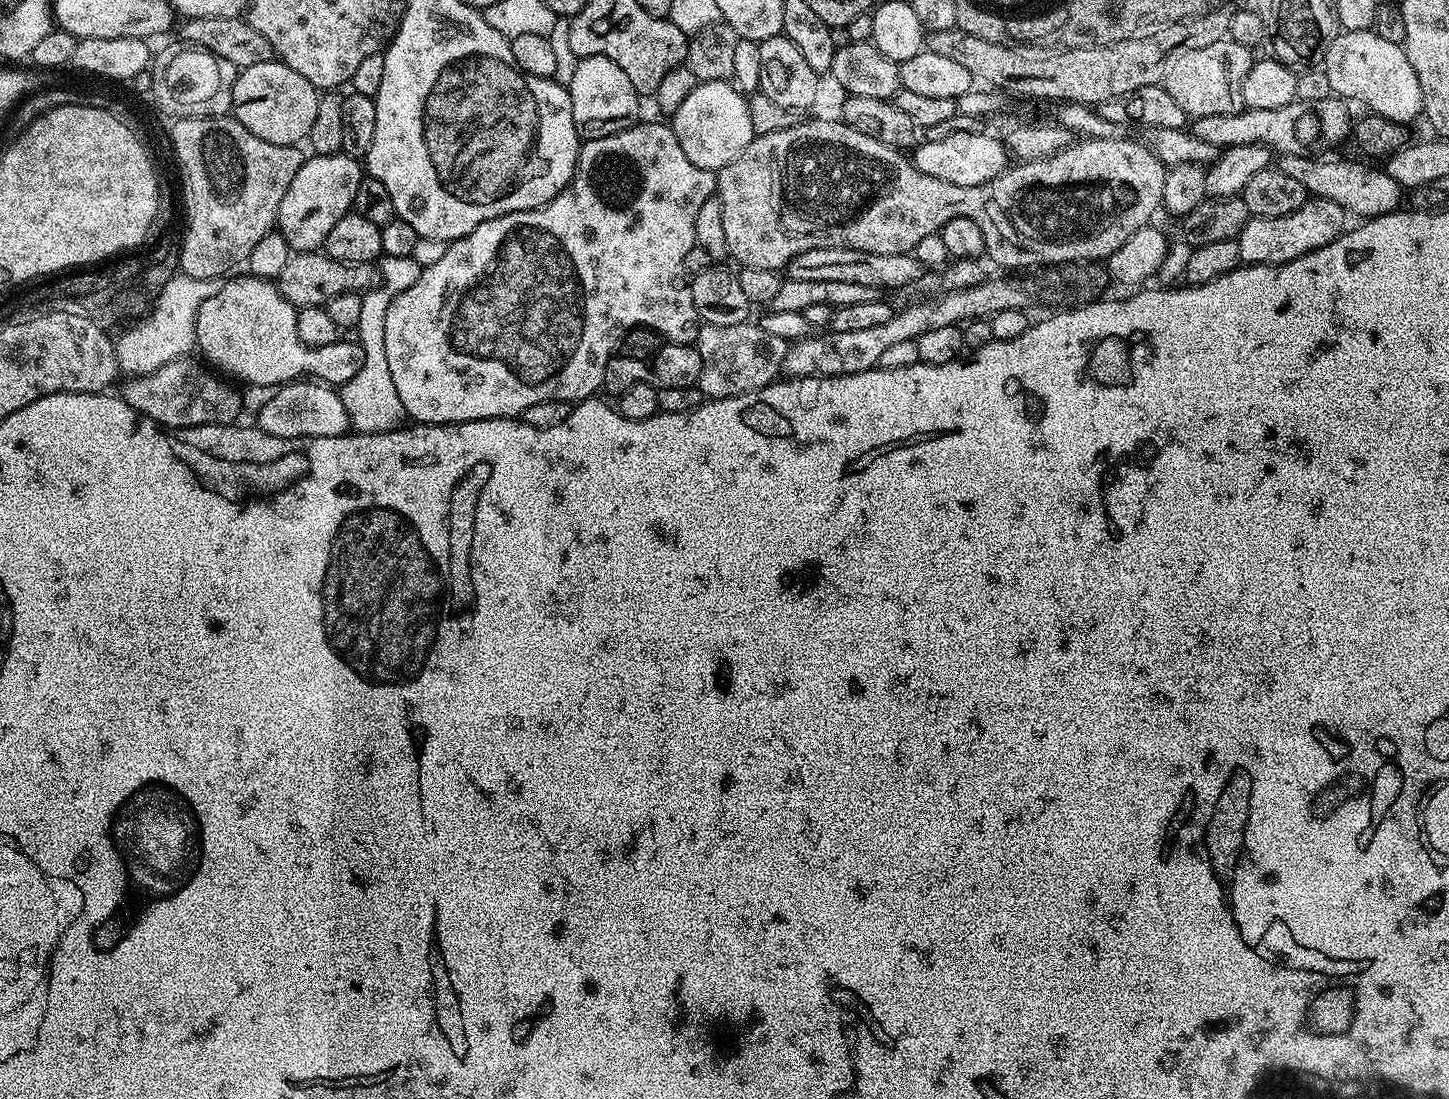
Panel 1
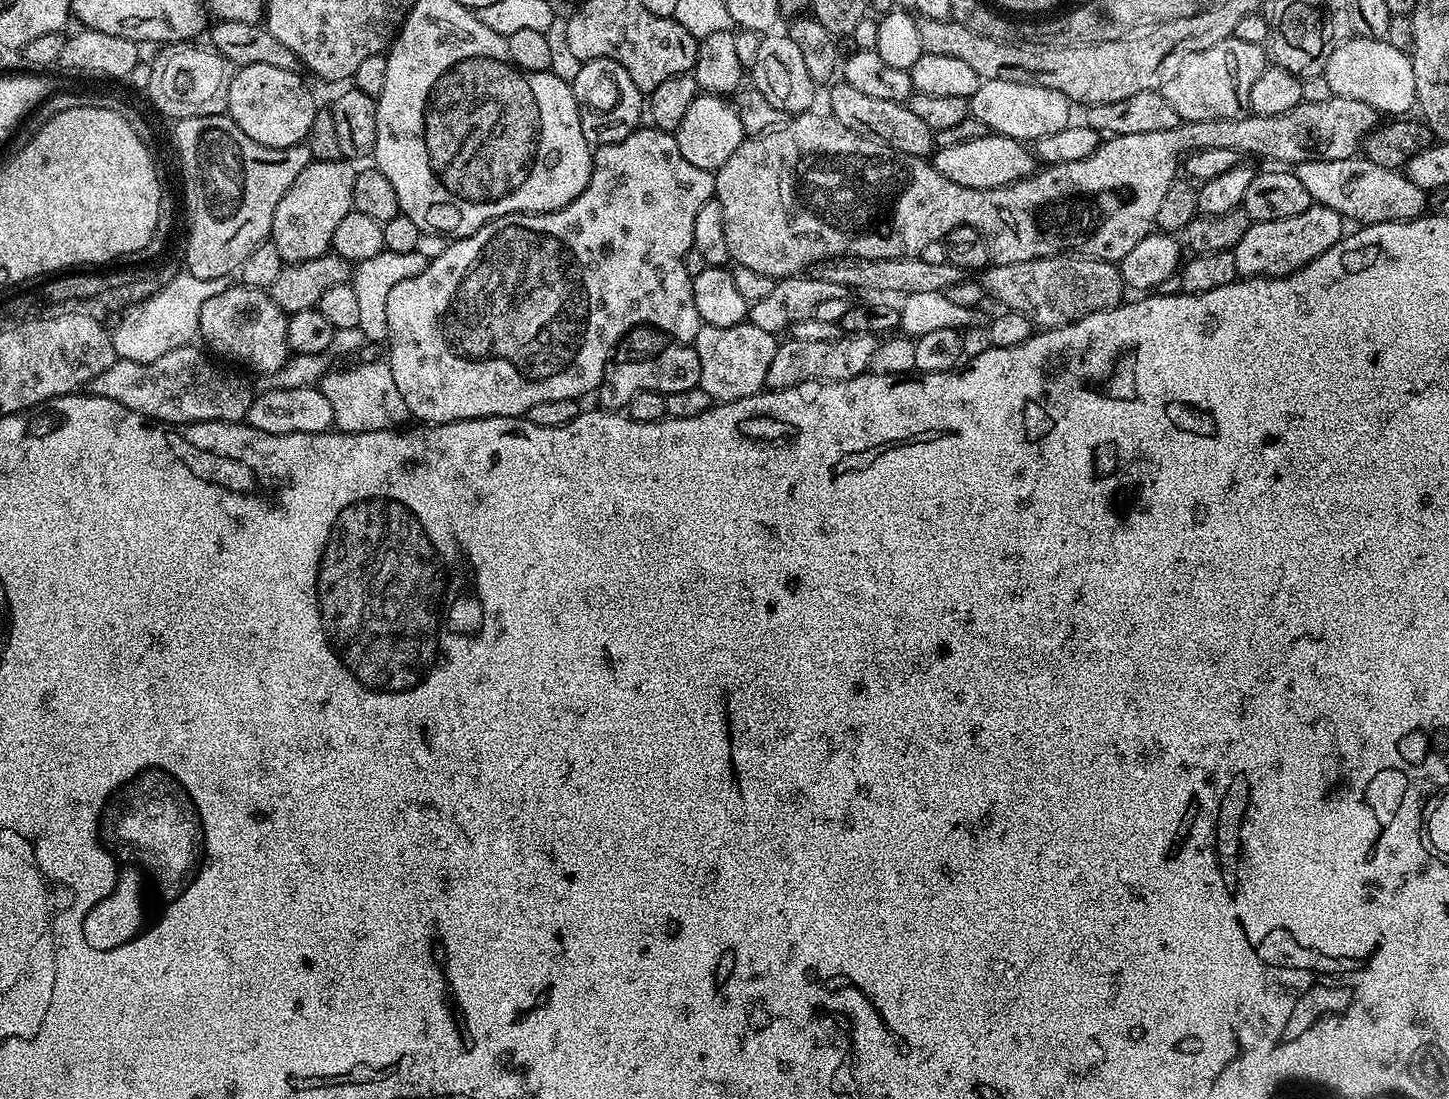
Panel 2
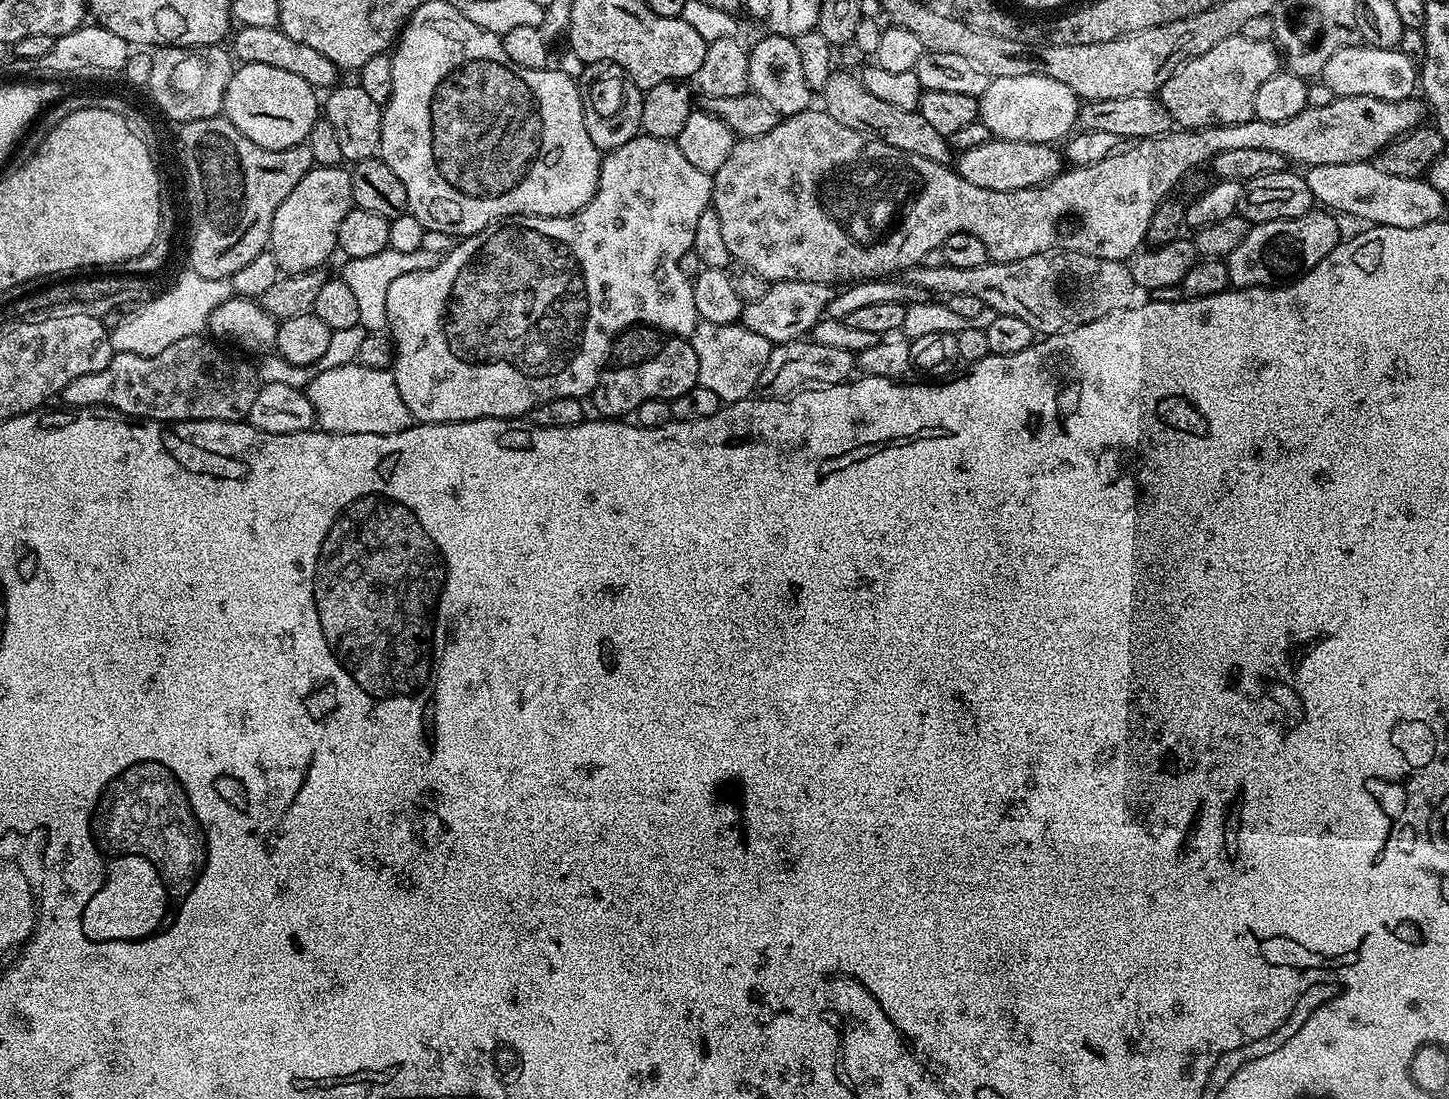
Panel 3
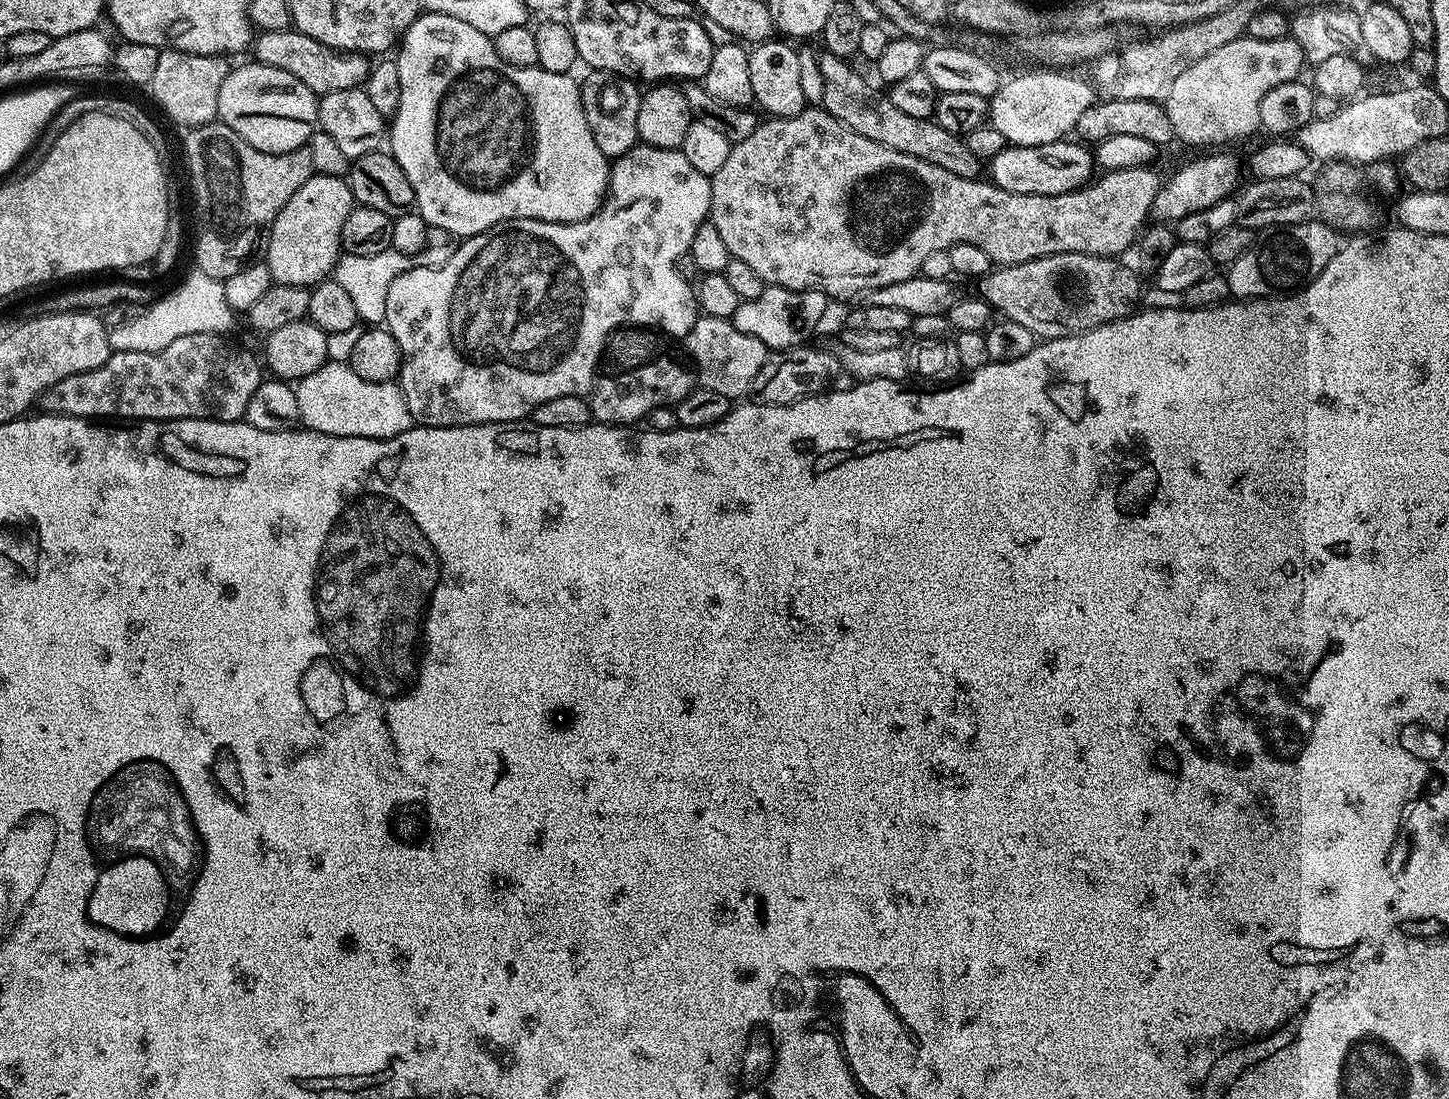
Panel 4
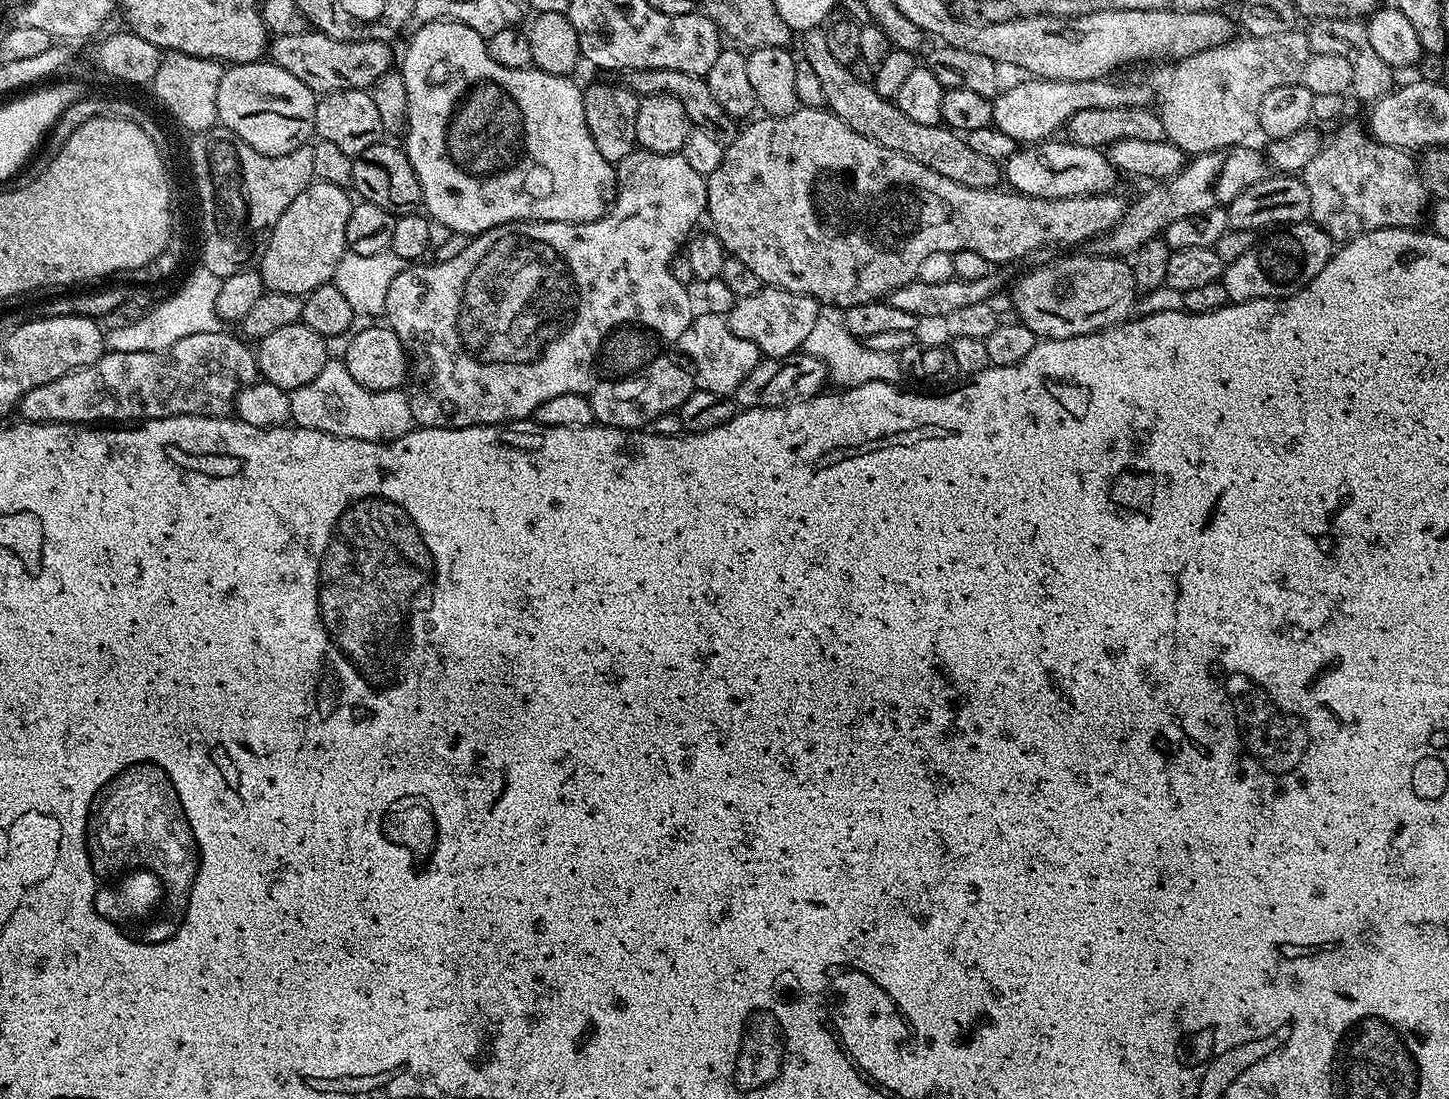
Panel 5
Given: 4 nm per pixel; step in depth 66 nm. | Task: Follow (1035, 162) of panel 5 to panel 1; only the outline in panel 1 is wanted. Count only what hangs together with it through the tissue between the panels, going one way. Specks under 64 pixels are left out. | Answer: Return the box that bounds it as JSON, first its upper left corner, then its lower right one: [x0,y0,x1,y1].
[910,131,1010,186]

